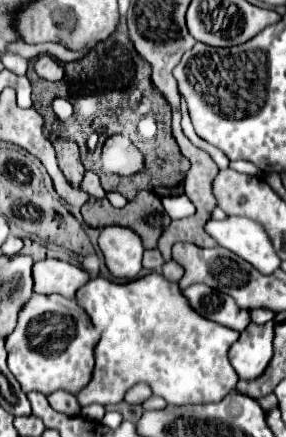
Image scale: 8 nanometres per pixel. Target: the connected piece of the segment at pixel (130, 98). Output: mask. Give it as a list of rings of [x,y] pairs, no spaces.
[[[121,21],[117,33],[109,37],[107,41],[99,43],[95,49],[91,49],[83,59],[65,63],[65,93],[61,93],[65,99],[69,99],[75,107],[73,117],[67,123],[61,123],[53,109],[51,109],[51,83],[41,79],[33,69],[33,59],[27,69],[27,77],[33,85],[33,107],[45,117],[45,129],[51,137],[71,139],[79,145],[83,153],[83,161],[91,165],[91,155],[87,153],[87,137],[97,131],[99,127],[105,127],[105,137],[113,133],[129,133],[131,141],[141,149],[145,155],[145,169],[129,175],[129,177],[107,177],[103,173],[103,189],[105,191],[117,191],[125,195],[127,199],[133,199],[137,191],[149,189],[159,197],[167,195],[181,195],[183,193],[183,181],[189,171],[189,159],[185,159],[171,135],[171,107],[165,101],[165,97],[153,87],[151,81],[151,67],[145,59],[139,57],[133,43],[127,37],[127,25]]]

